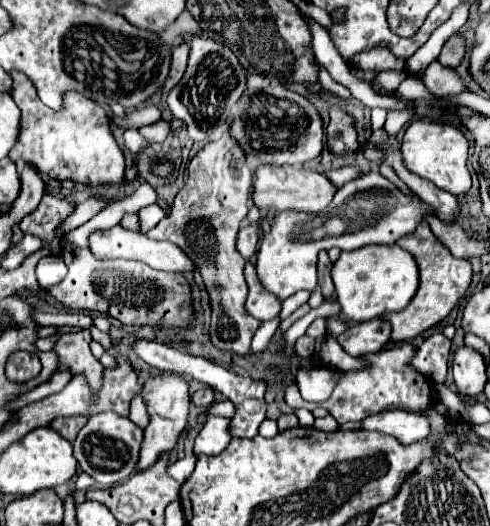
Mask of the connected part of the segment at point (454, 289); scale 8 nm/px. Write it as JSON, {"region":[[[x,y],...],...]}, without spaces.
{"region":[[[420,222],[420,226],[416,226],[414,234],[400,238],[396,244],[400,248],[408,250],[416,258],[416,264],[418,264],[418,270],[420,270],[420,286],[418,286],[416,296],[412,298],[412,304],[408,304],[400,312],[392,312],[392,314],[382,316],[382,320],[388,322],[390,328],[392,328],[390,344],[412,340],[418,334],[422,334],[424,330],[428,330],[430,326],[442,322],[452,312],[452,308],[458,304],[458,300],[466,294],[470,280],[472,280],[470,262],[454,258],[450,254],[450,250],[434,238],[434,234],[432,234],[432,230],[426,222]]]}

